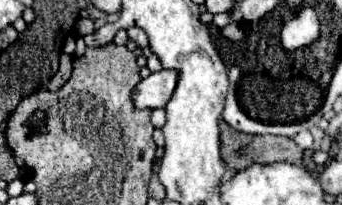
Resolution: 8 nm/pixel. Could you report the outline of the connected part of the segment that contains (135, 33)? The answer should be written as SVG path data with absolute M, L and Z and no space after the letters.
M127 28L127 36L129 36L139 48L147 48L147 46L149 46L147 34L145 34L141 28Z

